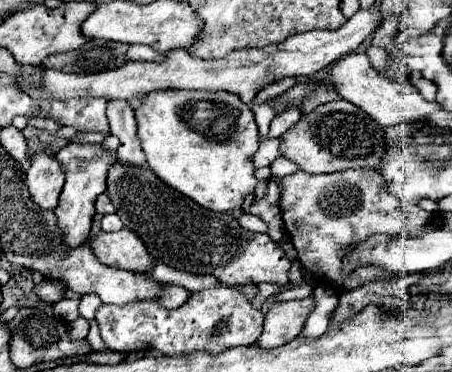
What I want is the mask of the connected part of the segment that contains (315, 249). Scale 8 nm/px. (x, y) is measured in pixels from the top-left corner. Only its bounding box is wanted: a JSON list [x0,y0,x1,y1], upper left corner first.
[280,169,430,289]

